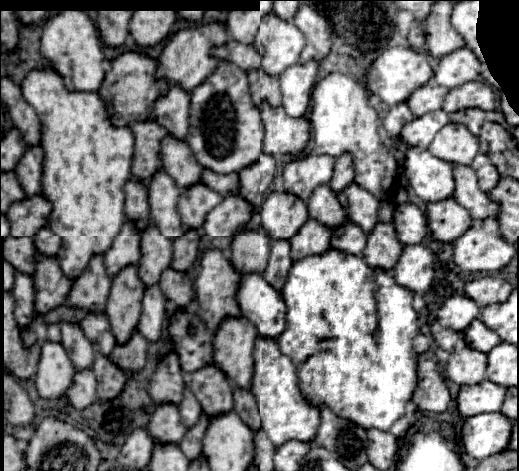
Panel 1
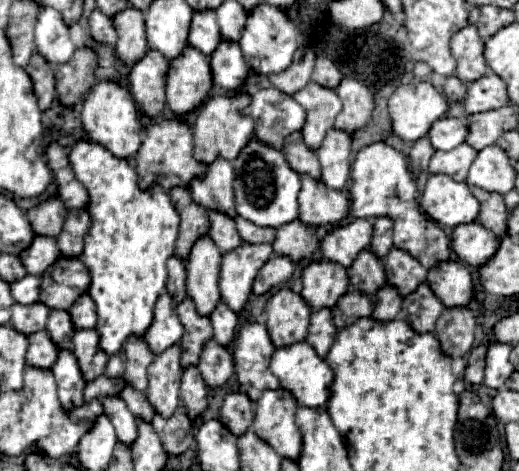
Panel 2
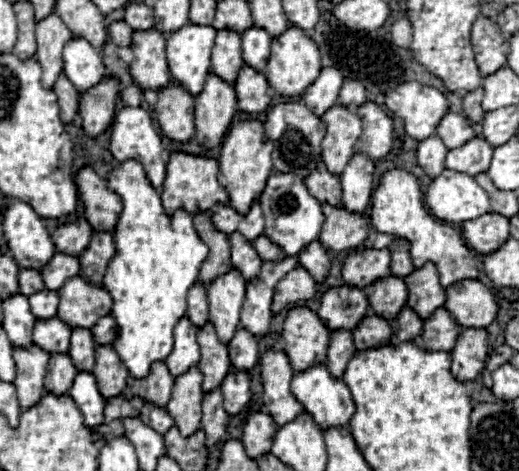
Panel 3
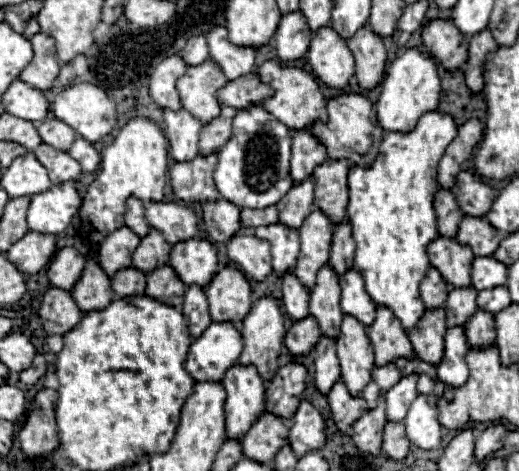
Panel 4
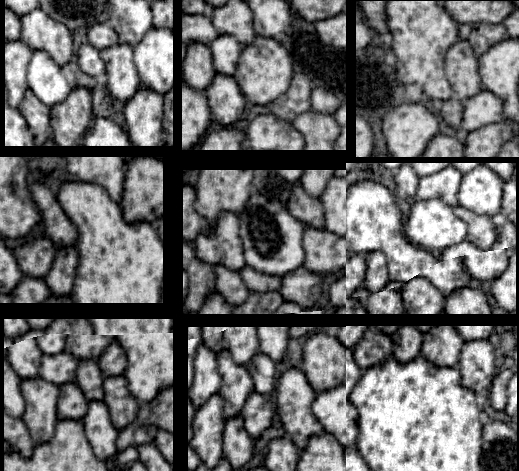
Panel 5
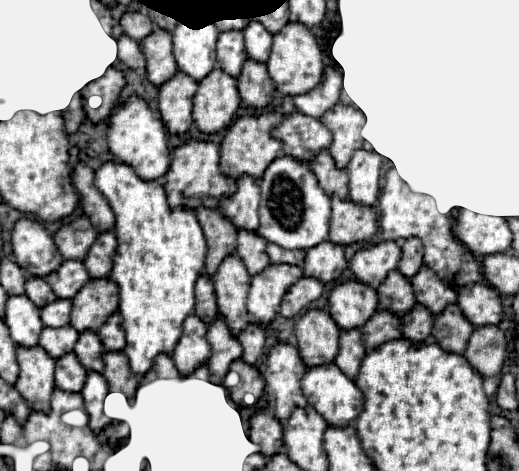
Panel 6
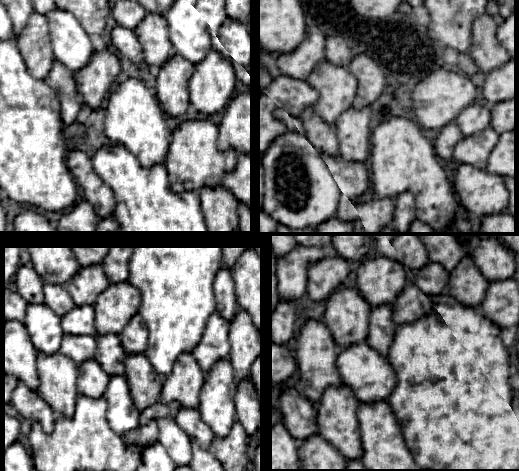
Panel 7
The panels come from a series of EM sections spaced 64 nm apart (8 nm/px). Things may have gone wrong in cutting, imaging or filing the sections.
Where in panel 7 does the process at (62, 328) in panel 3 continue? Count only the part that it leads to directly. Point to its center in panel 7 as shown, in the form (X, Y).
(81, 348)

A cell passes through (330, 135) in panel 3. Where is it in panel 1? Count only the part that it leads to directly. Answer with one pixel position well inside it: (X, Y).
(283, 42)

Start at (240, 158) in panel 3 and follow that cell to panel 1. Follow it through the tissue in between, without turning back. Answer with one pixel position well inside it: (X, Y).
(186, 59)

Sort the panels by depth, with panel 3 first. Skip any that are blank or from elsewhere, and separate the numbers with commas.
3, 5, 2, 6, 7, 4, 1

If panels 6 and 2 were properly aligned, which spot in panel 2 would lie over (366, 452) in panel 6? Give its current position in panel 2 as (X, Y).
(336, 425)

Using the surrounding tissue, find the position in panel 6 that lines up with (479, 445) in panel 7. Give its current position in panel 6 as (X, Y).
(443, 465)

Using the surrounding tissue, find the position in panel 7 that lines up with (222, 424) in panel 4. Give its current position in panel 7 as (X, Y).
(361, 437)

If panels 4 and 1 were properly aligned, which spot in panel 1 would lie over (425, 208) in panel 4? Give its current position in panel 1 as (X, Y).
(54, 173)

